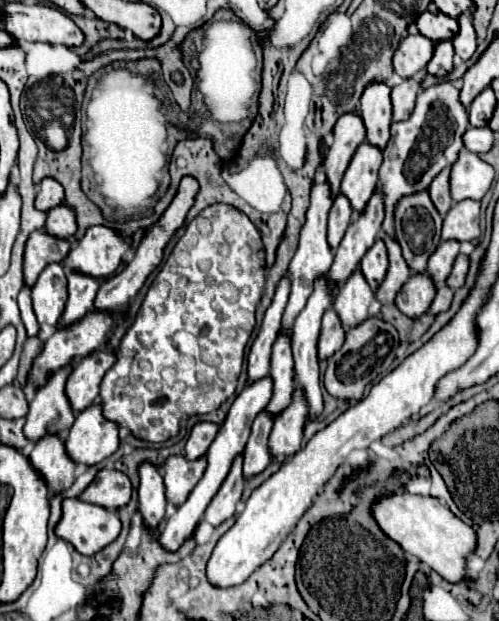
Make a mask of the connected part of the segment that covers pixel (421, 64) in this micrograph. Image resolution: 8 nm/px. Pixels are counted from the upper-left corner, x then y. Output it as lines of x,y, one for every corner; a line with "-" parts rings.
409,34
397,48
393,56
393,68
401,78
411,78
427,66
433,58
435,44
421,34

